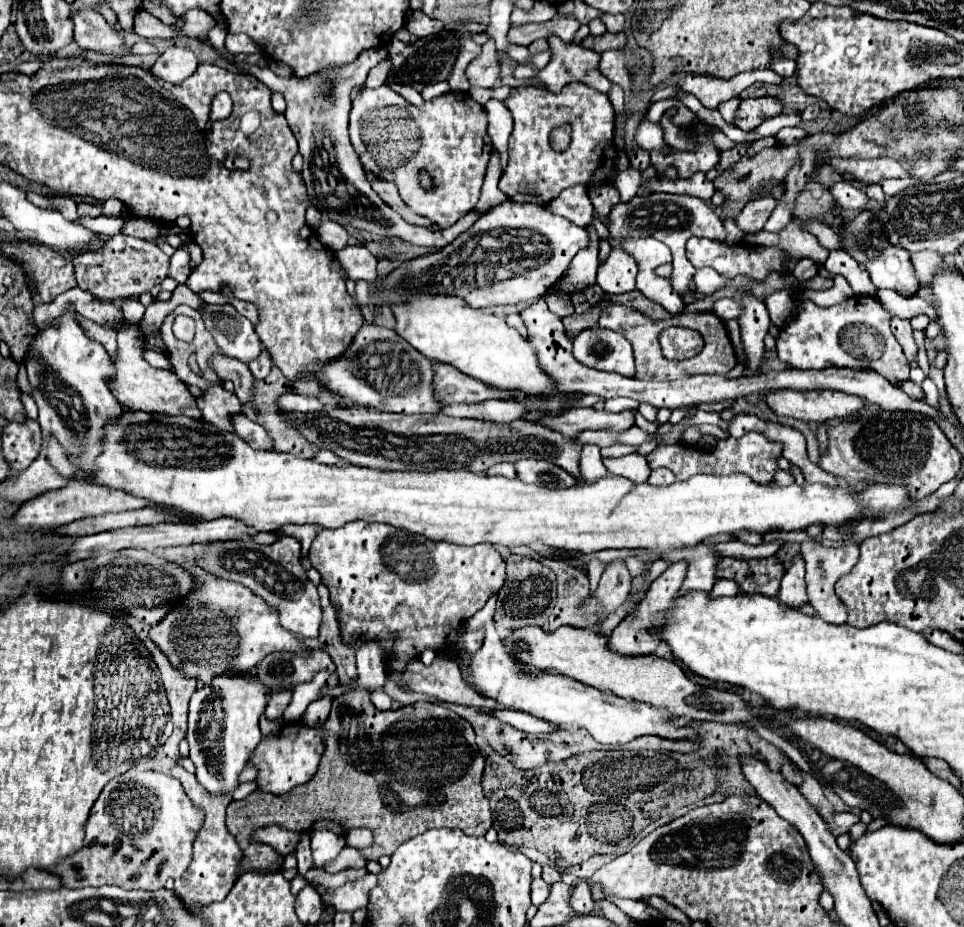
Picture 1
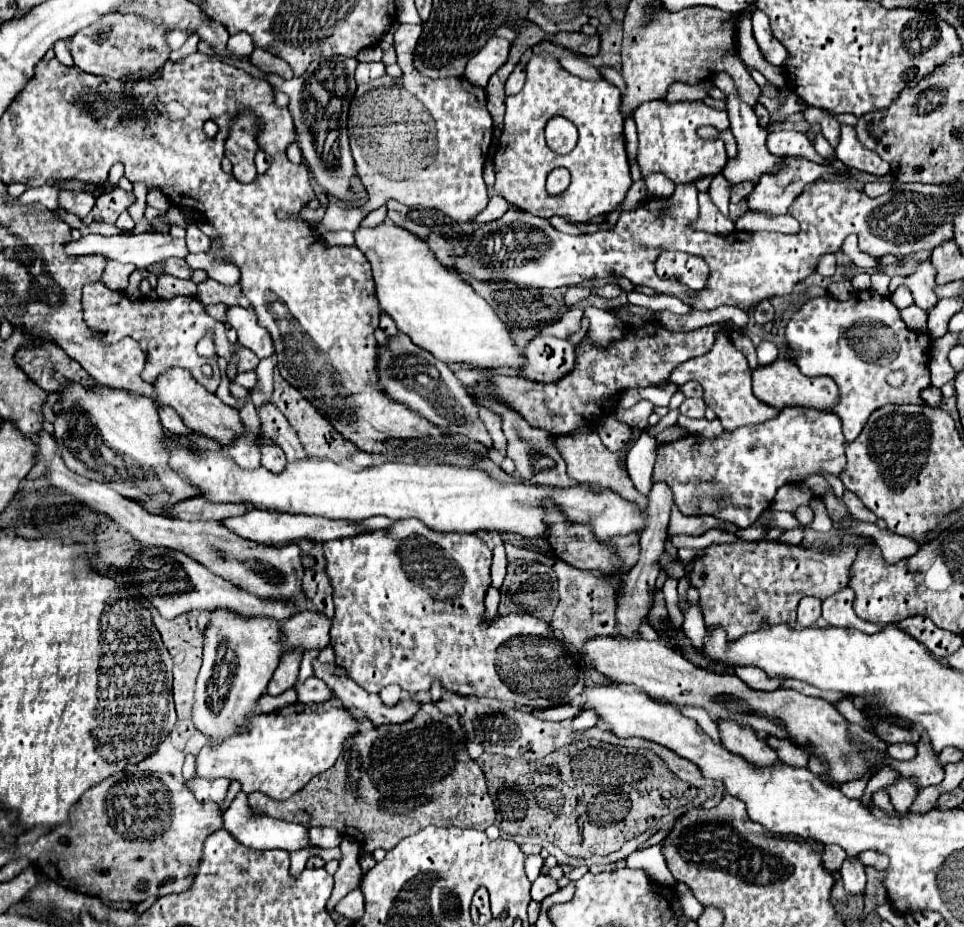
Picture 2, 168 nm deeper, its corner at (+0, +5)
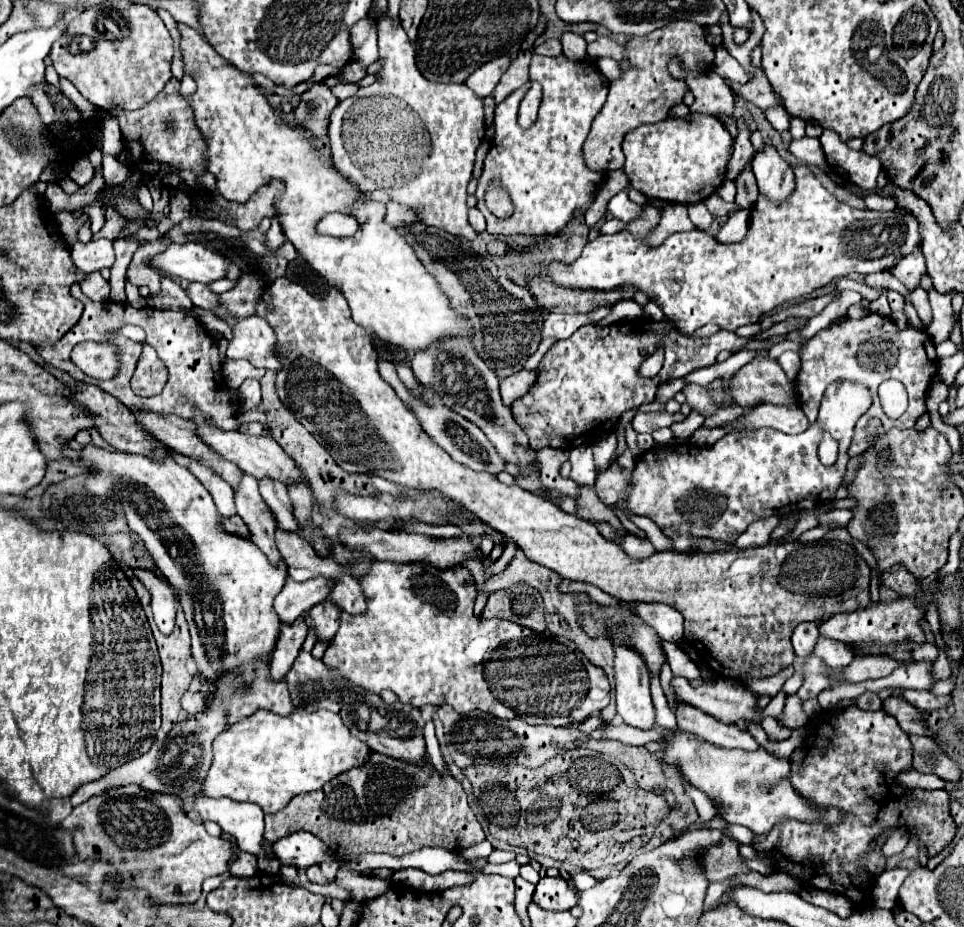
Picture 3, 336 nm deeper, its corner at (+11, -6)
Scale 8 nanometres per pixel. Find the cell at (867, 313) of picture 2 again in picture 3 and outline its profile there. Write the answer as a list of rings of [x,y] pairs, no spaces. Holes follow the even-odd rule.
[[[872,312],[860,320],[852,320],[848,316],[836,320],[828,328],[820,330],[818,334],[814,334],[806,342],[802,342],[798,354],[802,360],[802,368],[794,380],[794,388],[796,388],[798,398],[800,398],[800,408],[808,420],[816,420],[824,390],[832,382],[852,380],[852,382],[868,384],[868,388],[872,392],[872,408],[868,408],[868,412],[856,422],[852,444],[848,448],[850,458],[860,456],[870,446],[870,440],[864,434],[864,426],[870,418],[880,418],[886,430],[912,428],[916,424],[916,420],[926,412],[928,386],[930,386],[932,376],[936,374],[936,368],[938,368],[936,366],[938,360],[934,354],[934,342],[930,340],[930,336],[926,332],[914,330],[910,326],[904,332],[898,332],[890,318],[882,318],[882,316],[872,314]],[[886,378],[900,380],[908,390],[910,406],[898,420],[892,420],[884,414],[884,410],[880,408],[878,396],[876,396],[878,384]]]

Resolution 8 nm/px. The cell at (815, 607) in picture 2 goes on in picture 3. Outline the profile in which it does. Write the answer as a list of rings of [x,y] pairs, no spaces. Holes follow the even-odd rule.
[[[800,622],[792,634],[792,646],[794,646],[796,656],[806,658],[814,650],[816,638],[818,638],[818,624]]]

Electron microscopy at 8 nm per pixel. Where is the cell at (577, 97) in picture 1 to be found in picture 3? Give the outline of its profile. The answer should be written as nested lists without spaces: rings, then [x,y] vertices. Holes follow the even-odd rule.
[[[532,56],[528,82],[496,106],[496,134],[484,160],[482,176],[478,178],[478,210],[486,216],[486,230],[490,234],[558,234],[574,220],[576,212],[584,214],[592,206],[598,196],[598,184],[606,178],[606,174],[588,170],[586,162],[582,162],[582,144],[588,138],[596,114],[604,106],[606,94],[608,80],[590,60],[572,62],[566,56]],[[532,82],[542,86],[542,102],[538,120],[532,128],[524,130],[518,126],[516,116],[518,104],[530,90]],[[492,180],[500,182],[500,188],[508,192],[514,204],[514,214],[510,218],[496,218],[484,202],[484,194]]]

